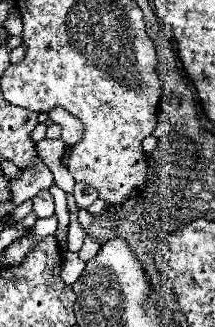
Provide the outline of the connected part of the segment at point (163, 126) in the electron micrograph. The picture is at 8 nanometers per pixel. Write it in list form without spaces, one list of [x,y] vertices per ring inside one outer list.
[[[159,114],[159,120],[157,120],[157,126],[153,130],[153,136],[161,138],[161,136],[167,136],[171,132],[171,120],[165,116],[165,114]]]

